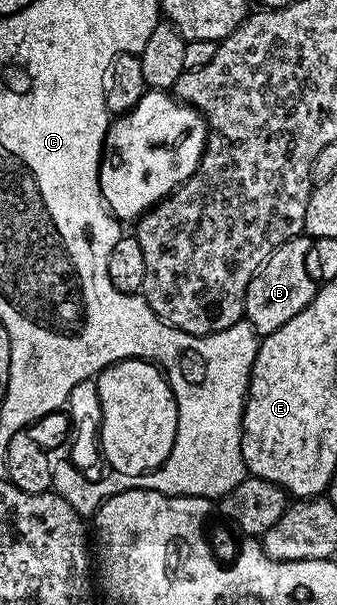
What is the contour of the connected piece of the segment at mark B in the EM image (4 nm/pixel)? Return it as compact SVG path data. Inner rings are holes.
M305 234L297 235L284 245L277 247L266 262L254 272L252 281L246 290L246 313L244 318L259 336L265 337L276 333L280 325L292 321L300 309L304 309L312 301L316 290L316 283L308 275L305 261L311 240Z

